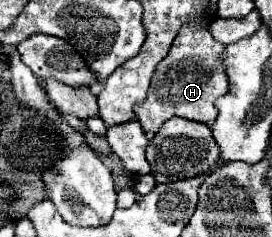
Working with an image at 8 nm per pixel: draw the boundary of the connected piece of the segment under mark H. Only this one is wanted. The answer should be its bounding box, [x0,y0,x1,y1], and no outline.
[135,27,229,131]

